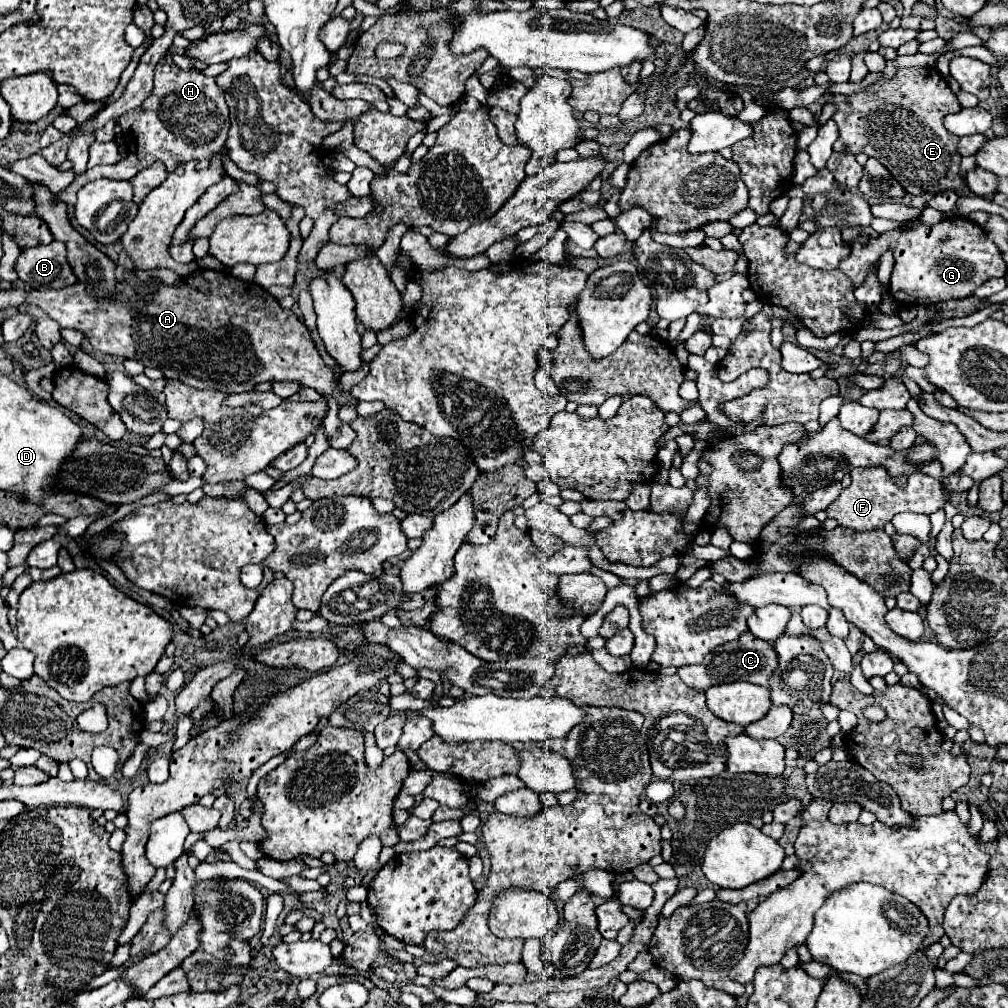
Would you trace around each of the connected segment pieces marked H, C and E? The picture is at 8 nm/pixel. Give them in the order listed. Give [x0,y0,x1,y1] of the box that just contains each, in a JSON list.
[[58,57,230,205],[676,631,778,691],[828,69,966,195]]

